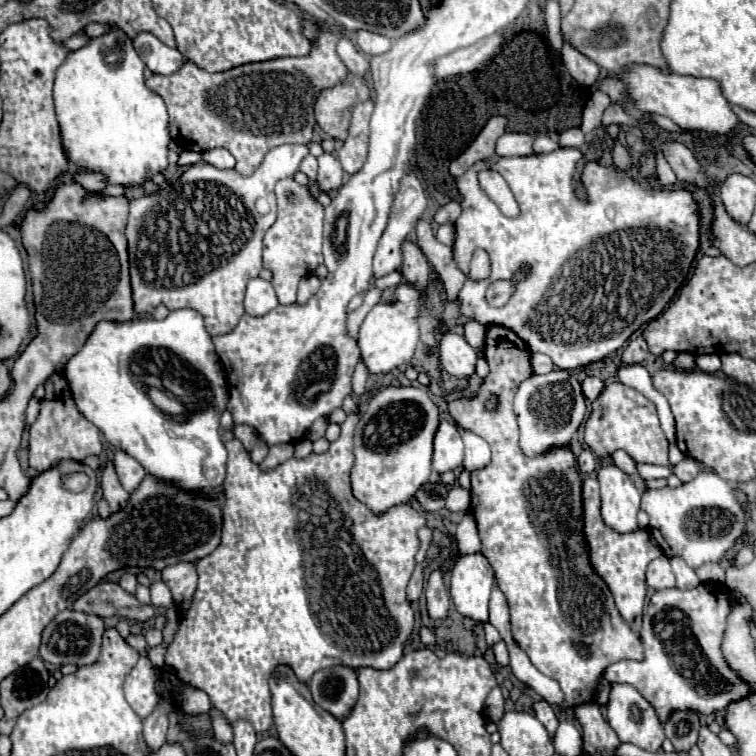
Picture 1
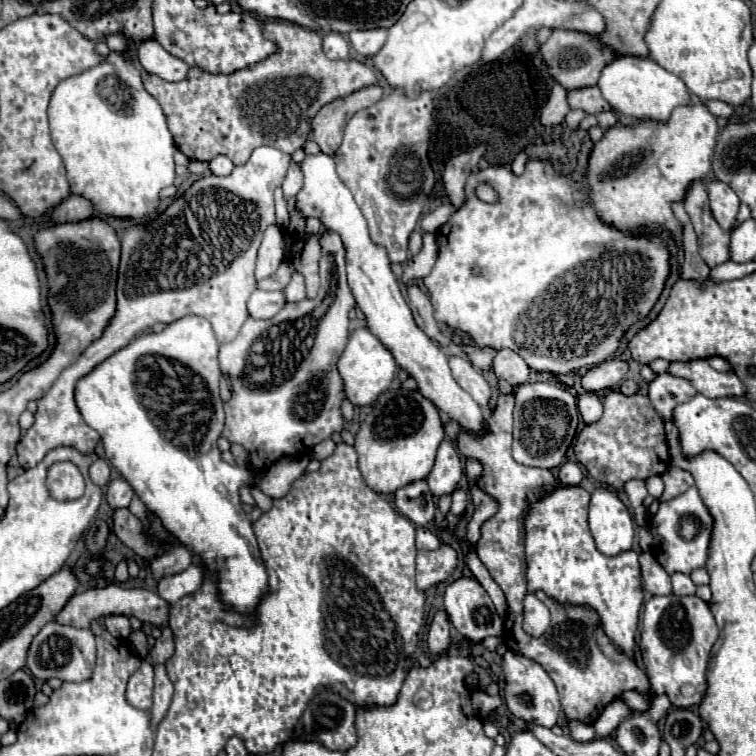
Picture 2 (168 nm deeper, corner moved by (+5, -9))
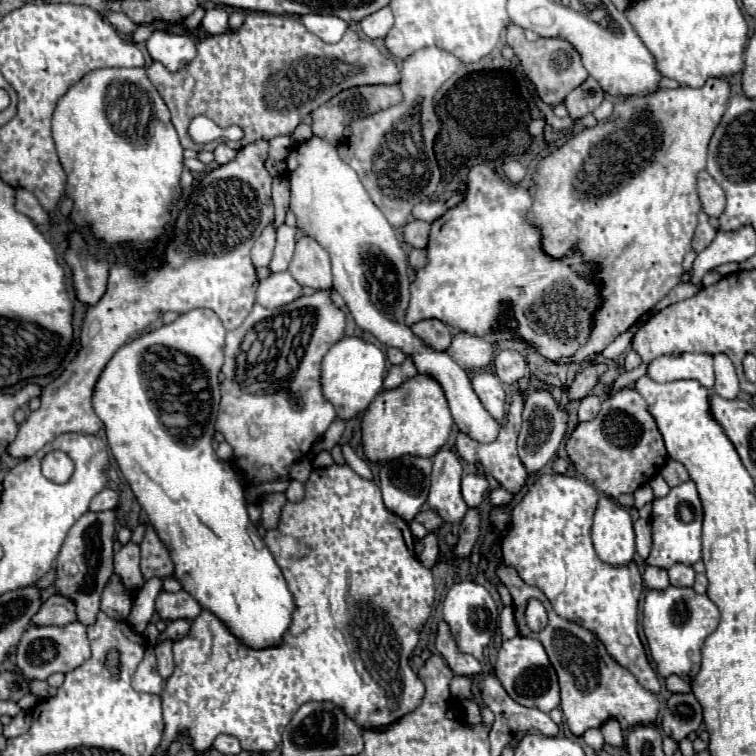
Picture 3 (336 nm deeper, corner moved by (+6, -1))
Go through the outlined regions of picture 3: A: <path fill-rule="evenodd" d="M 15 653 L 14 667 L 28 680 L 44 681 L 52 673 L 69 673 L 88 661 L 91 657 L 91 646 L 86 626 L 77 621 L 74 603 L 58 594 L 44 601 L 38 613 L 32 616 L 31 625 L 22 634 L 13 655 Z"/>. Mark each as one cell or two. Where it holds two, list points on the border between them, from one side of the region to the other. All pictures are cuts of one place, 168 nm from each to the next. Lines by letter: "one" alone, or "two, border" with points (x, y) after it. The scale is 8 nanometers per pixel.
A: two, border (76, 620), (62, 625), (31, 625)

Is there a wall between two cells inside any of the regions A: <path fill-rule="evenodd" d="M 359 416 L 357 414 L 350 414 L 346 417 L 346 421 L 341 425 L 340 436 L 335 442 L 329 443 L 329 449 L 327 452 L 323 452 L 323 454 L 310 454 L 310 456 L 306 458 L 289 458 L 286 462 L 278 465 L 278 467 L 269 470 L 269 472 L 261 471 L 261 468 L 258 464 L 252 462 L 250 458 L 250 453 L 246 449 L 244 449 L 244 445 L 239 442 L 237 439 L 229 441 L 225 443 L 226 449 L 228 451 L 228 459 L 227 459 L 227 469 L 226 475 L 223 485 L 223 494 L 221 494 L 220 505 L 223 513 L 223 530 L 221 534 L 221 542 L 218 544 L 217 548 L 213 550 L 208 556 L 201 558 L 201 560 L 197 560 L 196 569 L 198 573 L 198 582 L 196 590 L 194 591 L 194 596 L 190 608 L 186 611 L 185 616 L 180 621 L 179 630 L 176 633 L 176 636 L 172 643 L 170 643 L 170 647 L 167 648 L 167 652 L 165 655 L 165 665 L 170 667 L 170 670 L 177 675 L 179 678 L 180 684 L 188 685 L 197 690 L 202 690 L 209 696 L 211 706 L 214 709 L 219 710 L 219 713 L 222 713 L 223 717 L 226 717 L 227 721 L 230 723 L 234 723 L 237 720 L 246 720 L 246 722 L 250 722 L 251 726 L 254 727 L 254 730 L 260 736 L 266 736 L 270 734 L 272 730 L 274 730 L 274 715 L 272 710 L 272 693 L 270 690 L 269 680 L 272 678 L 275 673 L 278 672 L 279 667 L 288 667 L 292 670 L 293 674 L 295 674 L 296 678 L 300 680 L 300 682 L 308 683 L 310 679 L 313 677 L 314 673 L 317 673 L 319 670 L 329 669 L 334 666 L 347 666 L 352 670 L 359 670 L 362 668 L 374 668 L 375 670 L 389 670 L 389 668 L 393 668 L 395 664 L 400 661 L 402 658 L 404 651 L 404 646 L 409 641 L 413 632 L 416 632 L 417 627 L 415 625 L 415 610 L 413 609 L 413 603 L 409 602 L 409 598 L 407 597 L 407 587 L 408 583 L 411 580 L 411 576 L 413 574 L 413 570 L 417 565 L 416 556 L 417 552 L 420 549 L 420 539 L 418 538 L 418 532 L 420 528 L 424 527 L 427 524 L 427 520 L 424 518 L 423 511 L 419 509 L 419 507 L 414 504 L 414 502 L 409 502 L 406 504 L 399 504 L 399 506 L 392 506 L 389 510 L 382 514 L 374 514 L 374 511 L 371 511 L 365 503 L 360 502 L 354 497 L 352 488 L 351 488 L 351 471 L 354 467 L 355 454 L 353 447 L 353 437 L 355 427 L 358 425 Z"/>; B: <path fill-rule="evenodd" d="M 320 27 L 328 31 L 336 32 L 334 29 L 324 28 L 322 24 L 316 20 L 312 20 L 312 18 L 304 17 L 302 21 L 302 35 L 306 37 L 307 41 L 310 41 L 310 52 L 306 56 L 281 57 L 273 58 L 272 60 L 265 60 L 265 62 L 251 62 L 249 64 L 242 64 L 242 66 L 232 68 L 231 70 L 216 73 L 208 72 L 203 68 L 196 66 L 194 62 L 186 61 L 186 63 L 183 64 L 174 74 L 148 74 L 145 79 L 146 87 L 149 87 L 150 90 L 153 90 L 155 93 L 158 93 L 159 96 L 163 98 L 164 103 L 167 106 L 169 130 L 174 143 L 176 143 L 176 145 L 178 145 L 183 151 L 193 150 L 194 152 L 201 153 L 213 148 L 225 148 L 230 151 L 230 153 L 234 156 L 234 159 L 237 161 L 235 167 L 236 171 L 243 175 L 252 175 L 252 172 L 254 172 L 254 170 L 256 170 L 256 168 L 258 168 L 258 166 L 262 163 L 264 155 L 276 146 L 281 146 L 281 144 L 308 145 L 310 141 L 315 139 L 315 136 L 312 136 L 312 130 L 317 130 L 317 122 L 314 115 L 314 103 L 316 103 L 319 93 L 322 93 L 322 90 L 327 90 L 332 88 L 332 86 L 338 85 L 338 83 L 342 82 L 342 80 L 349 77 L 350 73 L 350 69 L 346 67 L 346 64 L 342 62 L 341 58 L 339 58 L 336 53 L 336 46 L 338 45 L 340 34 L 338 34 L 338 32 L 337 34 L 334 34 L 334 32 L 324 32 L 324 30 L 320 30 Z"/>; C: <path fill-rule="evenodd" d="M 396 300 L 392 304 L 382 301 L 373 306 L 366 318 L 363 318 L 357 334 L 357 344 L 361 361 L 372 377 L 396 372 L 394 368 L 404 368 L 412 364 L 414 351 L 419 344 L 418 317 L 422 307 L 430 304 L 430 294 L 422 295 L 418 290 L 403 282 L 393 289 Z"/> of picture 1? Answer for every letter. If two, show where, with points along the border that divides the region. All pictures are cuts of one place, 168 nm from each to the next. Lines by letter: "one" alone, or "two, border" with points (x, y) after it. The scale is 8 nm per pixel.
A: one
B: one
C: one

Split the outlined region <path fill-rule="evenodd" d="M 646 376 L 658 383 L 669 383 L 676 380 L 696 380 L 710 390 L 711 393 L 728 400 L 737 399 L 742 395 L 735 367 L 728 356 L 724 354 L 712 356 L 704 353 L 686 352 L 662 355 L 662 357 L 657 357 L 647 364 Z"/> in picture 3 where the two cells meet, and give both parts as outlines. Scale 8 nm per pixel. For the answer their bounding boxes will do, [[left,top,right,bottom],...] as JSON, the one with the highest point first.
[[646,352,715,391],[711,354,741,400]]

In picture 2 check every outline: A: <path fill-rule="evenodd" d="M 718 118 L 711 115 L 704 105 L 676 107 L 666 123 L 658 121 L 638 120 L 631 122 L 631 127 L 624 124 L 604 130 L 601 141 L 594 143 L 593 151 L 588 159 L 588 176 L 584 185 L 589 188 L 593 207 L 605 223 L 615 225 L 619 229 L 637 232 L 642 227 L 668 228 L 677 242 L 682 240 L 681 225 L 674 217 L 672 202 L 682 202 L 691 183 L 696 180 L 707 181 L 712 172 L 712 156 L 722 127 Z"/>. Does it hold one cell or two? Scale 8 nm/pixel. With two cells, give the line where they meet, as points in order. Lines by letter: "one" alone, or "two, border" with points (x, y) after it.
A: one

